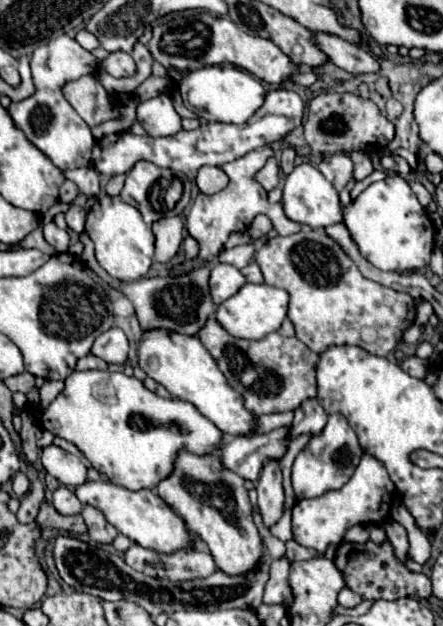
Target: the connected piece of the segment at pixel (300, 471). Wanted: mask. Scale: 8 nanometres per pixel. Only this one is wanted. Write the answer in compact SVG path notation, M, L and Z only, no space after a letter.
M331 414L323 432L313 436L311 442L297 454L297 458L293 462L291 478L293 478L295 496L299 500L305 500L305 498L317 498L317 496L323 496L325 492L343 488L349 482L353 470L357 468L359 458L361 458L359 440L357 440L355 432L351 430L351 426L347 424L345 416Z

